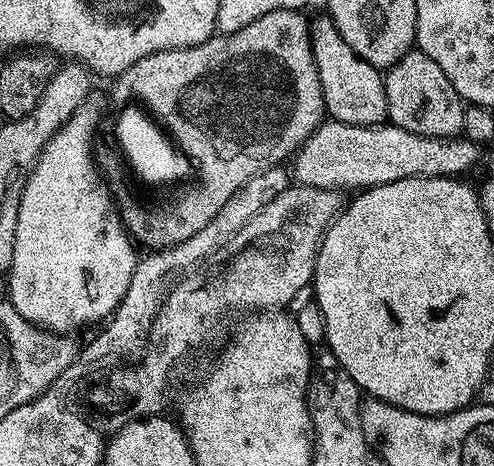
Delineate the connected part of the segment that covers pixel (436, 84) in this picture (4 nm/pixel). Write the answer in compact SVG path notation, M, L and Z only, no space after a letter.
M418 49L405 53L394 66L383 72L388 119L393 127L401 127L410 133L440 138L456 137L464 129L466 104L450 85L450 77L442 73L434 57L426 57Z

